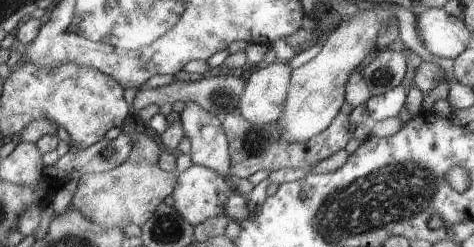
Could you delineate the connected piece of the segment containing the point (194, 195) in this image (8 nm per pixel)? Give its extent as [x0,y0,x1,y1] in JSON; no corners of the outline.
[172,164,236,227]

